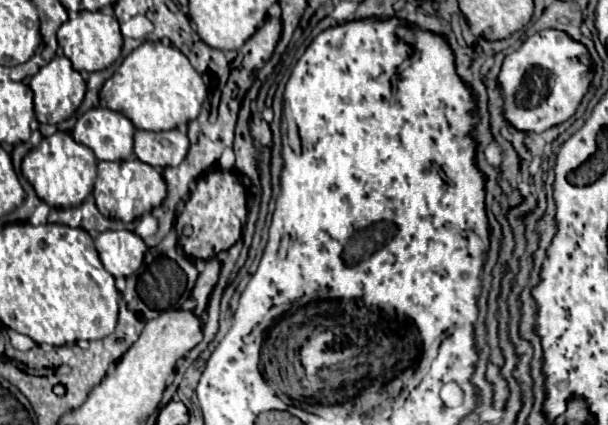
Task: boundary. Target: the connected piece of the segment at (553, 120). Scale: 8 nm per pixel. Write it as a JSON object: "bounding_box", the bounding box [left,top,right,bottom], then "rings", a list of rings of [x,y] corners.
{"bounding_box":[498,30,592,132],"rings":[[[540,30],[530,36],[516,52],[504,58],[498,74],[504,120],[520,132],[544,132],[568,120],[592,82],[592,70],[584,62],[586,56],[586,46],[574,42],[566,32]]]}

